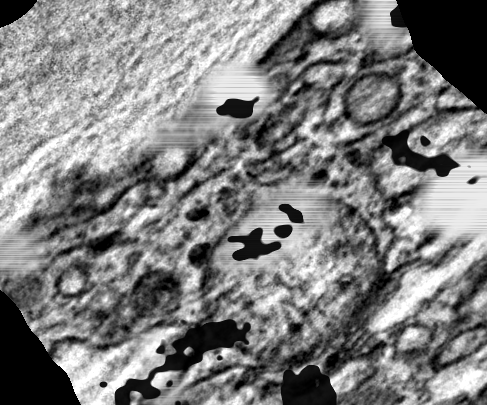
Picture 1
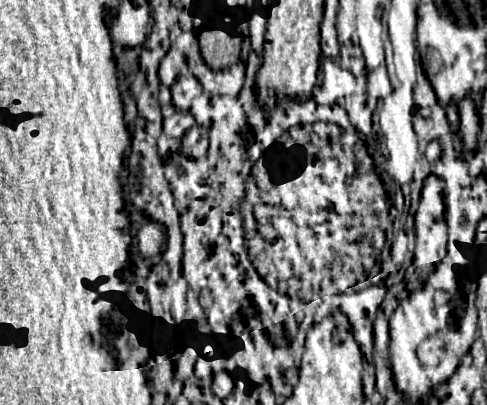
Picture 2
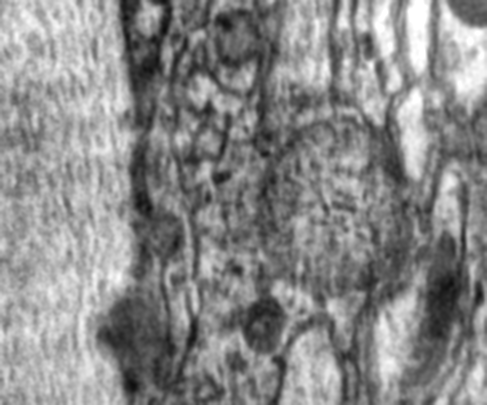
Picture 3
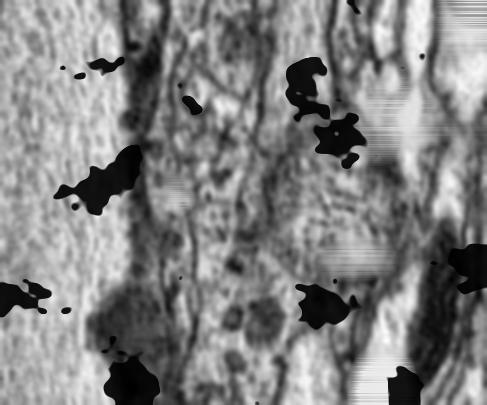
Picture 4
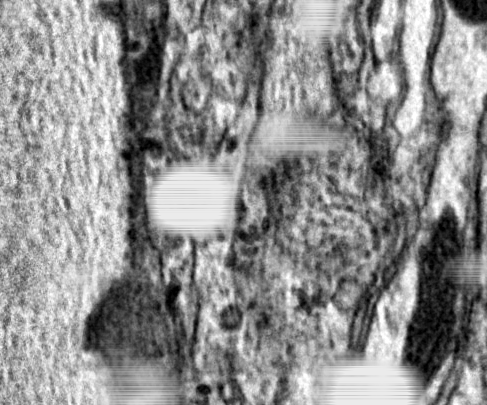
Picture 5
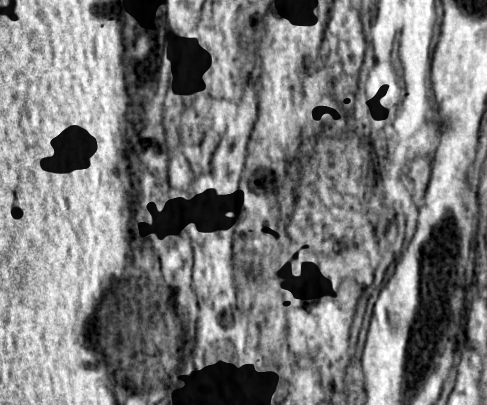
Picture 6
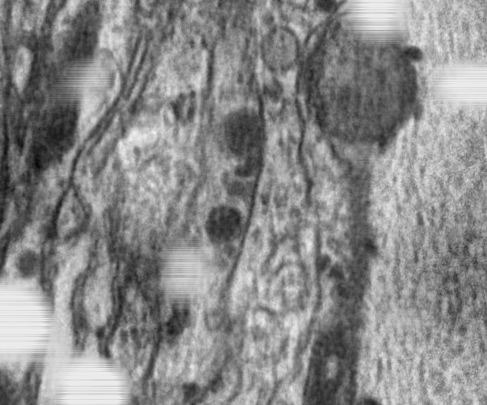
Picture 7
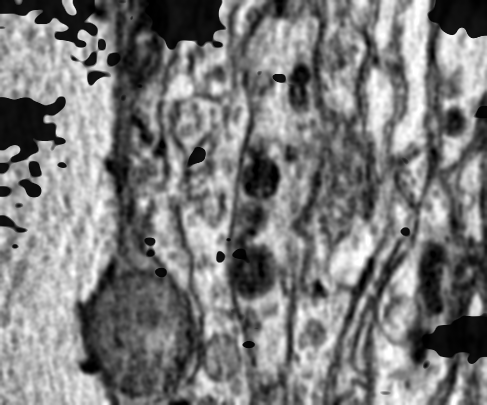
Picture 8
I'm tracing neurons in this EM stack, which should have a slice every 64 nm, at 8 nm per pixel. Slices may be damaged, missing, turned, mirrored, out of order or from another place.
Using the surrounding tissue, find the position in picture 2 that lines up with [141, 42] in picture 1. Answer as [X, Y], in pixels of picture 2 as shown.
[38, 193]

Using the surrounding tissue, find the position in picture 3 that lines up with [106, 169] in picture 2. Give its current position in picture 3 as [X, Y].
[122, 165]

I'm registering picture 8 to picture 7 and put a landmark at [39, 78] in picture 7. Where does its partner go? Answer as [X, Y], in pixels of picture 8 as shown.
[458, 309]

